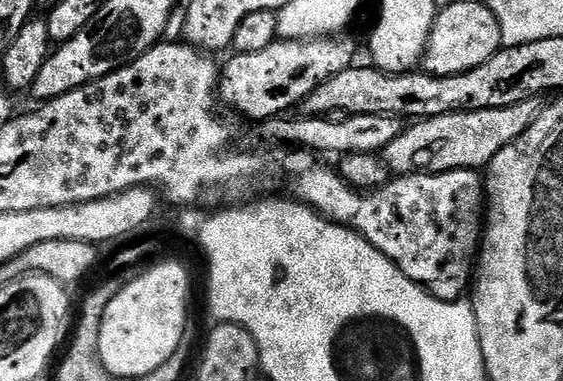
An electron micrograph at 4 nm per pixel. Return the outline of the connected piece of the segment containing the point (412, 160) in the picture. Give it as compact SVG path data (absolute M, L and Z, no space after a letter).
M537 101L512 104L508 108L462 110L458 114L445 114L423 118L407 125L381 151L391 175L439 174L449 170L478 170L489 166L496 152L516 140L534 122L540 109Z

